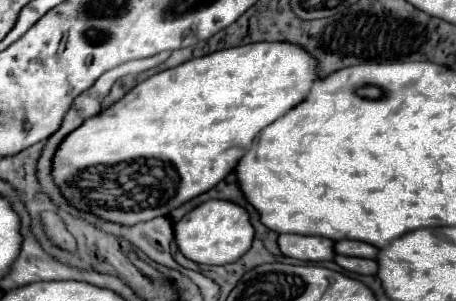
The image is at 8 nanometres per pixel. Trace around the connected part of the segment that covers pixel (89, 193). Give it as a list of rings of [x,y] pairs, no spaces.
[[[253,43],[253,45],[243,45],[243,47],[215,51],[215,53],[209,53],[205,57],[185,61],[185,63],[181,63],[181,65],[177,65],[173,69],[165,69],[165,71],[155,73],[155,75],[147,77],[145,81],[137,83],[117,103],[113,103],[111,107],[103,109],[101,113],[89,117],[75,131],[71,131],[61,141],[61,145],[57,147],[57,151],[55,151],[53,159],[51,159],[53,183],[59,187],[63,199],[73,209],[77,209],[81,213],[89,211],[91,215],[95,215],[95,217],[99,217],[103,221],[111,221],[111,223],[119,223],[119,225],[137,225],[141,221],[151,221],[153,217],[169,215],[173,209],[177,209],[183,203],[187,203],[189,199],[209,191],[213,185],[217,185],[221,179],[225,179],[233,171],[233,167],[237,165],[237,161],[245,153],[245,149],[251,147],[253,139],[267,125],[271,125],[275,119],[279,119],[283,113],[287,113],[291,107],[295,107],[301,99],[305,99],[315,81],[317,81],[317,75],[315,75],[315,61],[313,61],[313,57],[309,57],[309,53],[305,53],[305,49],[299,49],[297,45],[291,45],[291,43]]]

